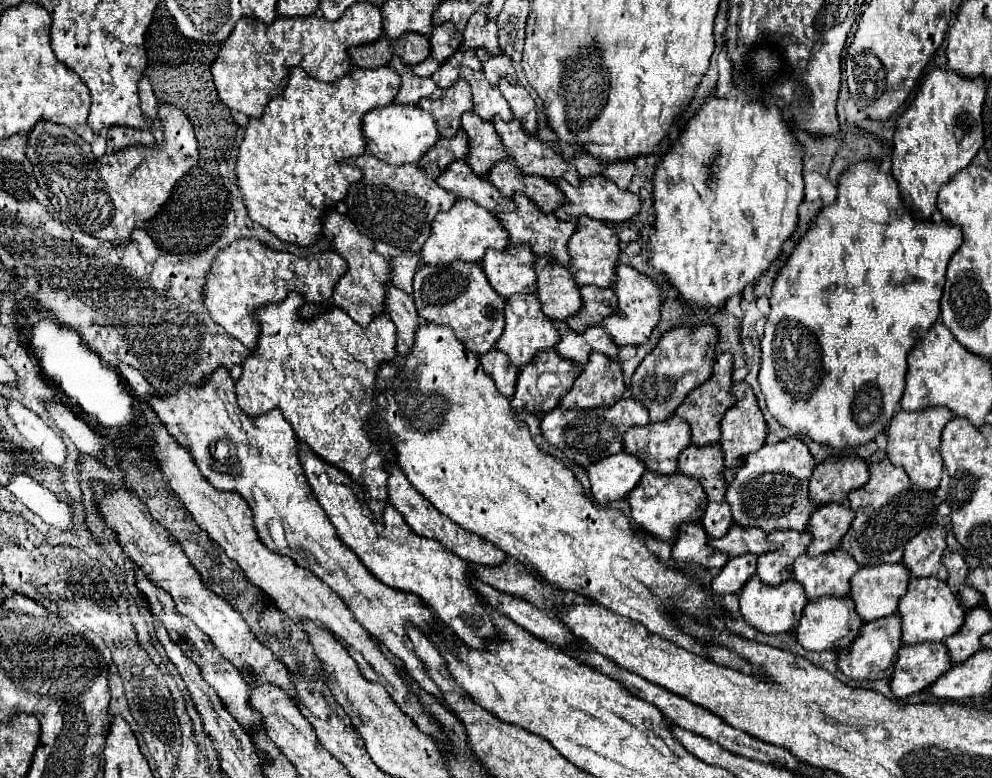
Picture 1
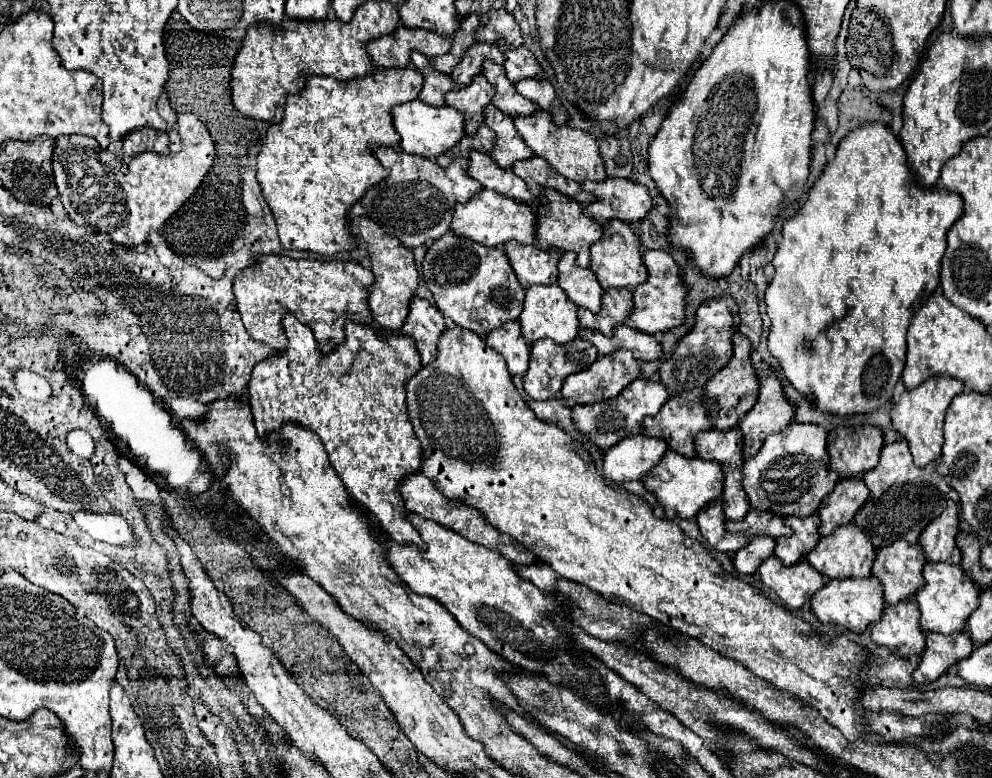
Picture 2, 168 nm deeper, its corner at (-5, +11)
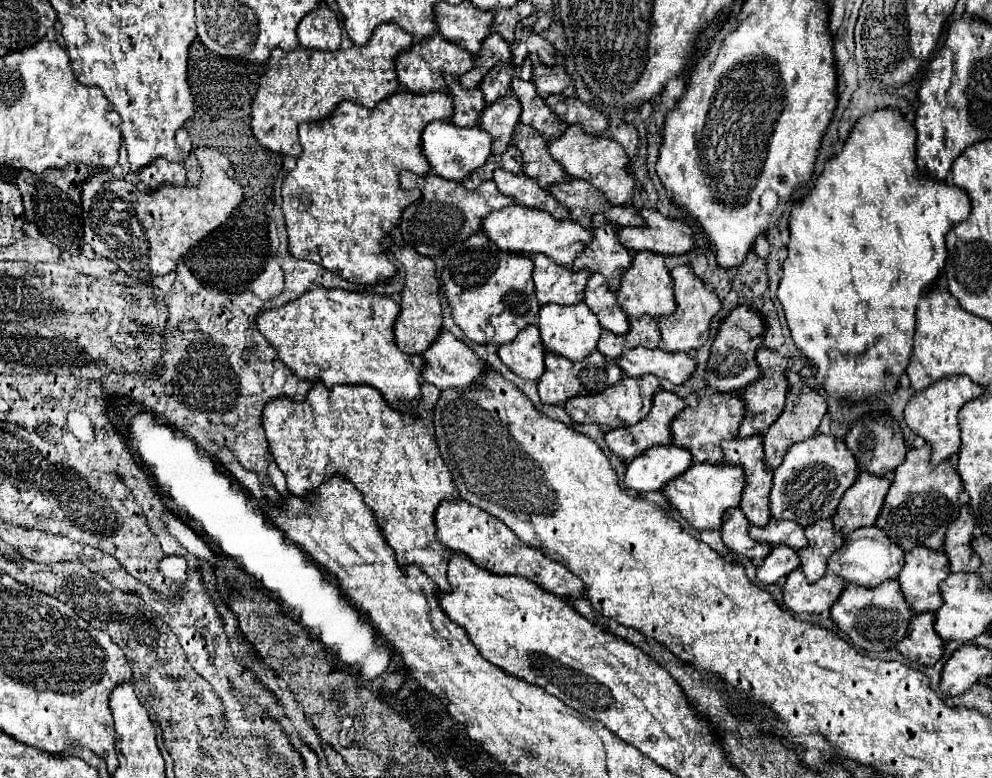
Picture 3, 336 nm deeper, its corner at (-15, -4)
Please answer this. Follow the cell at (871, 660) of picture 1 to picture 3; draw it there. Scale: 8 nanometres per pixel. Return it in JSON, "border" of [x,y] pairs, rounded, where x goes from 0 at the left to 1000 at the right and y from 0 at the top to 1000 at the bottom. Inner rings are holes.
{"border":[[[941,788],[920,790],[914,816],[904,826],[904,834],[922,852],[943,855],[953,837],[953,826],[951,821],[947,821],[947,816],[943,816],[941,801],[943,801]]]}

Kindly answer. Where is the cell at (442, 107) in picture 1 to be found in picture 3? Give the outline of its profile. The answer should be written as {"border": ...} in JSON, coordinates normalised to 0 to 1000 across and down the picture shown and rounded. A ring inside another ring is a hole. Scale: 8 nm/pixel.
{"border":[[[519,122],[507,125],[497,135],[489,138],[483,153],[483,163],[497,176],[497,197],[503,199],[511,194],[511,189],[515,186],[517,168],[523,158],[523,150],[525,150],[525,132],[523,127],[519,127]]]}

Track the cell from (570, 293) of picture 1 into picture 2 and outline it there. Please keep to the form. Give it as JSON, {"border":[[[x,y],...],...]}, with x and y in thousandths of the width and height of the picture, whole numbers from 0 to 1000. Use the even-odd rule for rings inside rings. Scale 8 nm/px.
{"border":[[[568,324],[561,344],[564,344],[561,365],[568,370],[572,383],[582,393],[588,393],[596,401],[604,401],[608,370],[598,355],[598,350],[594,344],[582,342],[578,324]]]}

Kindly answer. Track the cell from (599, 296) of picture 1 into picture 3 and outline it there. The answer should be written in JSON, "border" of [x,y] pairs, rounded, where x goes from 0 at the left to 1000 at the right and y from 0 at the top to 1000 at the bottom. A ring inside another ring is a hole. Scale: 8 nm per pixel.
{"border":[[[608,425],[606,436],[602,441],[602,451],[606,451],[608,456],[616,459],[616,461],[624,461],[624,456],[628,454],[628,446],[632,446],[630,431],[620,431],[616,425]]]}

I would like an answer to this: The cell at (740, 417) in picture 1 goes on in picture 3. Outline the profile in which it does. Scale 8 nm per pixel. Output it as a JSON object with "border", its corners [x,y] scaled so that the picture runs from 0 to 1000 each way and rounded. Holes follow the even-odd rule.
{"border":[[[795,477],[793,479],[795,487],[795,508],[793,508],[793,521],[789,533],[775,549],[775,554],[769,559],[769,569],[771,569],[771,587],[773,587],[773,598],[777,603],[783,603],[793,582],[793,577],[805,567],[811,567],[816,562],[820,562],[824,557],[824,549],[828,544],[828,539],[834,531],[834,515],[830,508],[826,508],[822,500],[814,497],[811,490],[807,487],[805,479]]]}

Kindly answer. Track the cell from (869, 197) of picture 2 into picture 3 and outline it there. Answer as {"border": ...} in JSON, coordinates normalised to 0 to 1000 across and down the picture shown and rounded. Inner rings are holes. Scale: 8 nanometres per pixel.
{"border":[[[884,140],[880,145],[874,145],[864,153],[862,163],[858,166],[854,181],[850,184],[850,192],[846,199],[840,199],[834,204],[830,222],[824,228],[822,240],[805,258],[799,261],[797,281],[795,281],[795,328],[789,338],[789,359],[785,364],[785,387],[789,392],[793,418],[797,423],[797,433],[801,443],[809,451],[809,456],[818,464],[822,472],[822,487],[824,492],[838,508],[848,513],[860,513],[868,515],[874,510],[882,510],[888,505],[900,505],[906,495],[908,479],[914,474],[918,446],[920,446],[920,428],[922,428],[922,397],[932,374],[936,374],[947,351],[953,343],[955,320],[953,320],[953,302],[957,294],[979,274],[979,258],[975,256],[975,248],[969,240],[957,238],[955,233],[941,233],[934,228],[928,228],[922,210],[922,163],[912,153],[912,148],[906,140]]]}

